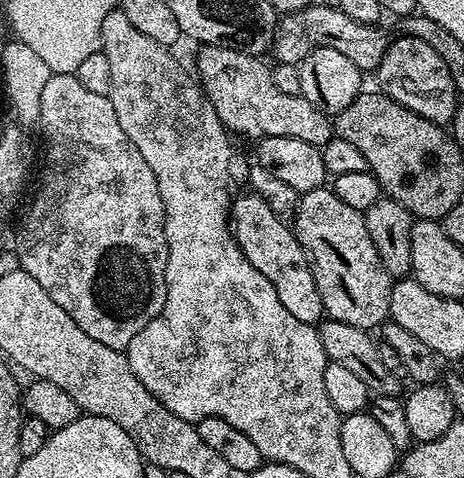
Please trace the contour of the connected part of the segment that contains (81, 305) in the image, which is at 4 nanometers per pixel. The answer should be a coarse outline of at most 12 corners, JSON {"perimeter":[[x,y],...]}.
{"perimeter":[[54,73],[19,268],[127,350],[166,303],[158,179]]}

